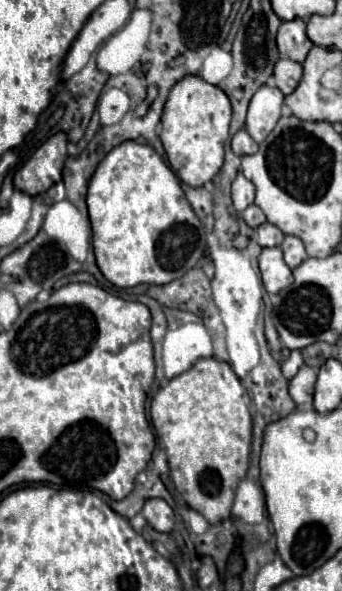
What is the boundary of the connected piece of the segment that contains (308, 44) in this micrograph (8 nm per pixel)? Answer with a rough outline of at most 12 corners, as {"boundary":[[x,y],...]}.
{"boundary":[[301,18],[281,22],[277,46],[283,58],[305,60],[313,42]]}

